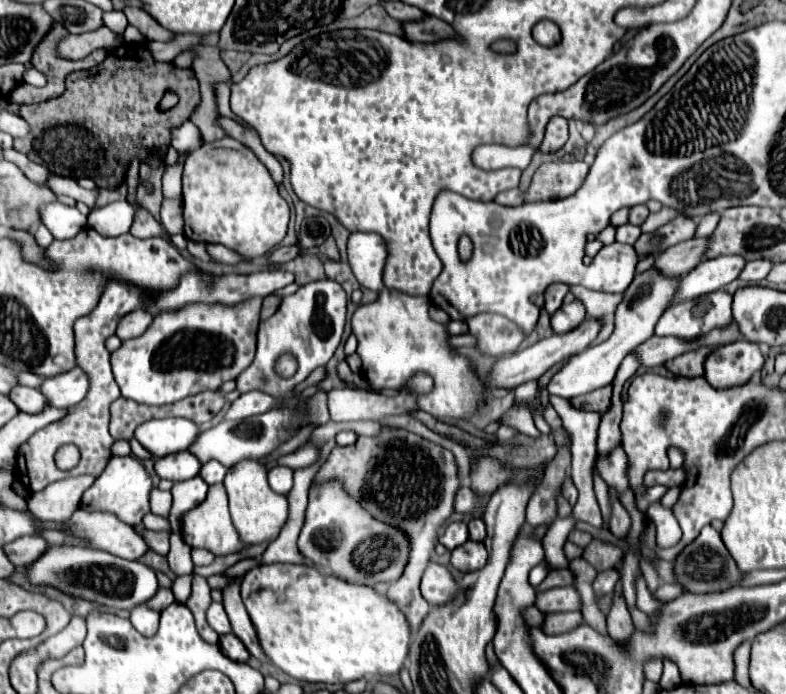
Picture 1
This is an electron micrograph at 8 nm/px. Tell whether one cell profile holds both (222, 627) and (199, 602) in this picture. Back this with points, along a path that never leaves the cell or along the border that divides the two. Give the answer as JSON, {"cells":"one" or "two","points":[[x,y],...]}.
{"cells":"two","points":[[214,602],[209,606],[209,609],[206,613],[206,617],[209,626],[213,628],[213,630],[217,632],[217,634],[220,635]]}

